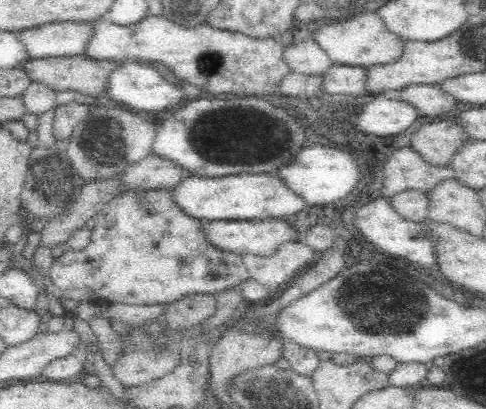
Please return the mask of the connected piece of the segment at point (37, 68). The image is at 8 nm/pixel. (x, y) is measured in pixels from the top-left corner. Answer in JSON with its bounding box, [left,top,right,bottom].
[20,54,121,98]

